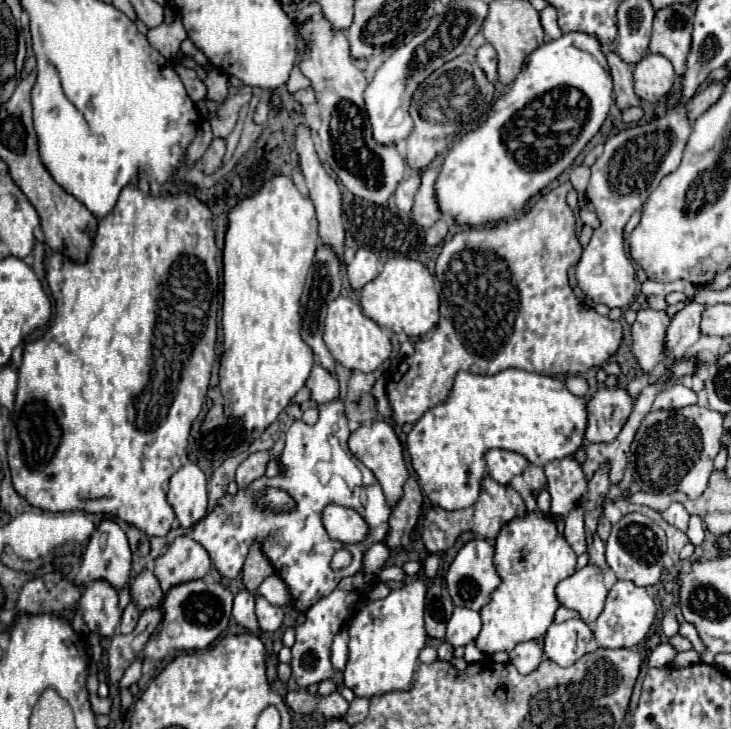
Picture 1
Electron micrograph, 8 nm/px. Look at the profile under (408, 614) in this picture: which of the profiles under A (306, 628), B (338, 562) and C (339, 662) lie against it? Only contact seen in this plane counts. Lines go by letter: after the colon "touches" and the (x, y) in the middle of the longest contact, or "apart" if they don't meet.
A: touches (351, 618)
B: apart
C: touches (347, 648)

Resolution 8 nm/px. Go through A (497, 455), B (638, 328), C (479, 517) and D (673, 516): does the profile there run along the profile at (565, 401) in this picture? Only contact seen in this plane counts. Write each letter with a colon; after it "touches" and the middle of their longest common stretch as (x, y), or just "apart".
A: touches (505, 449)
B: apart
C: touches (478, 493)
D: apart

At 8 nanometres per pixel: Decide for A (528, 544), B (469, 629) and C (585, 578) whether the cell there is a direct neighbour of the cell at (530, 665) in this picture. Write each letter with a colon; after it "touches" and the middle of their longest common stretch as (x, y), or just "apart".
A: touches (523, 642)
B: apart
C: apart

